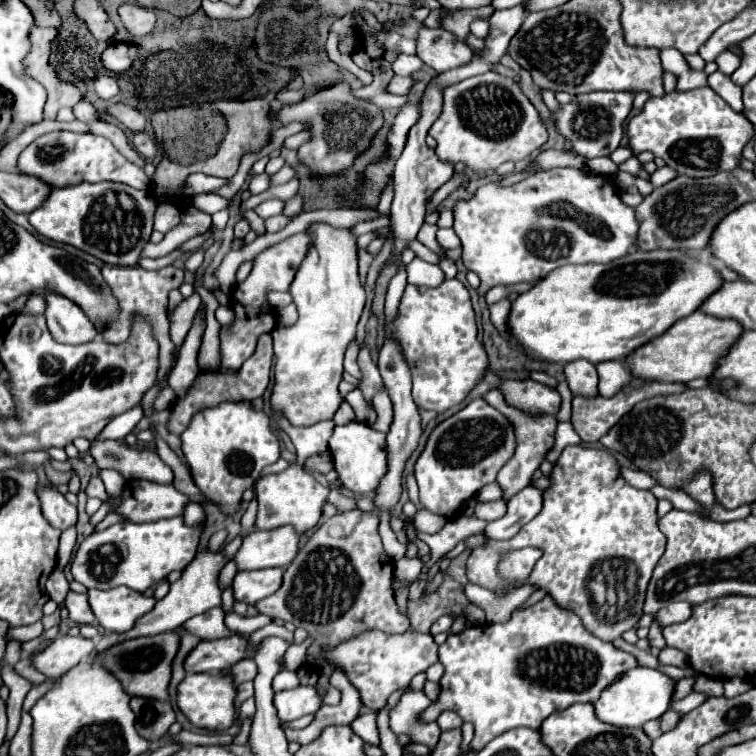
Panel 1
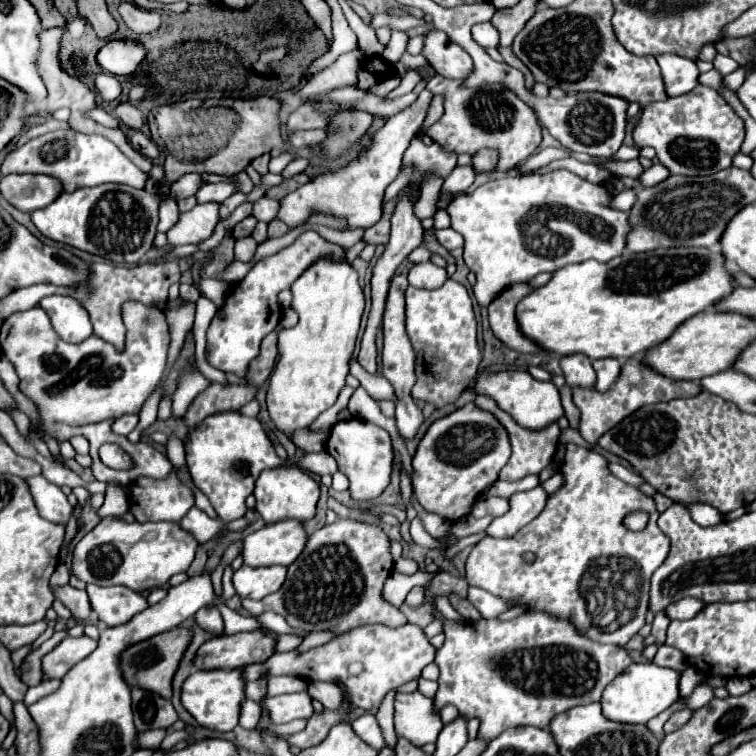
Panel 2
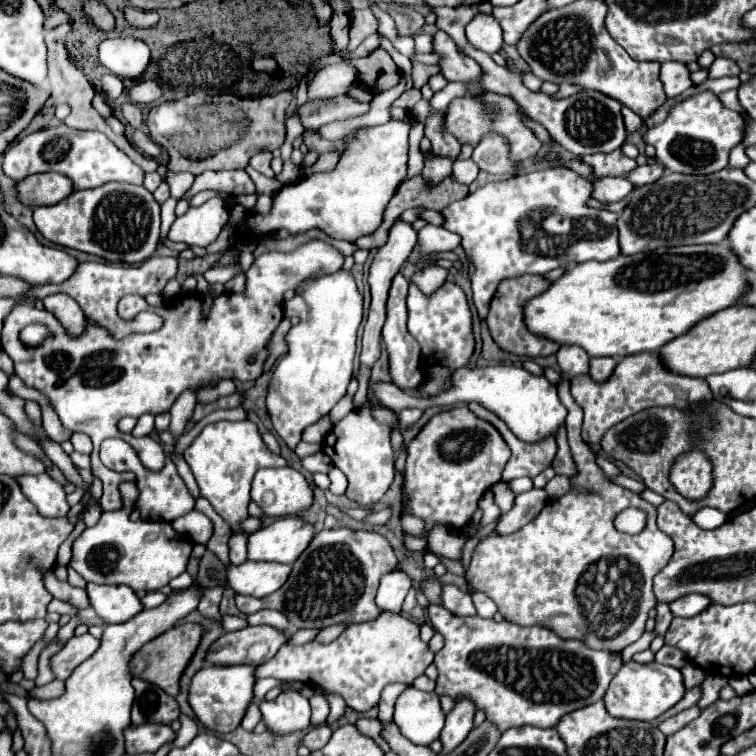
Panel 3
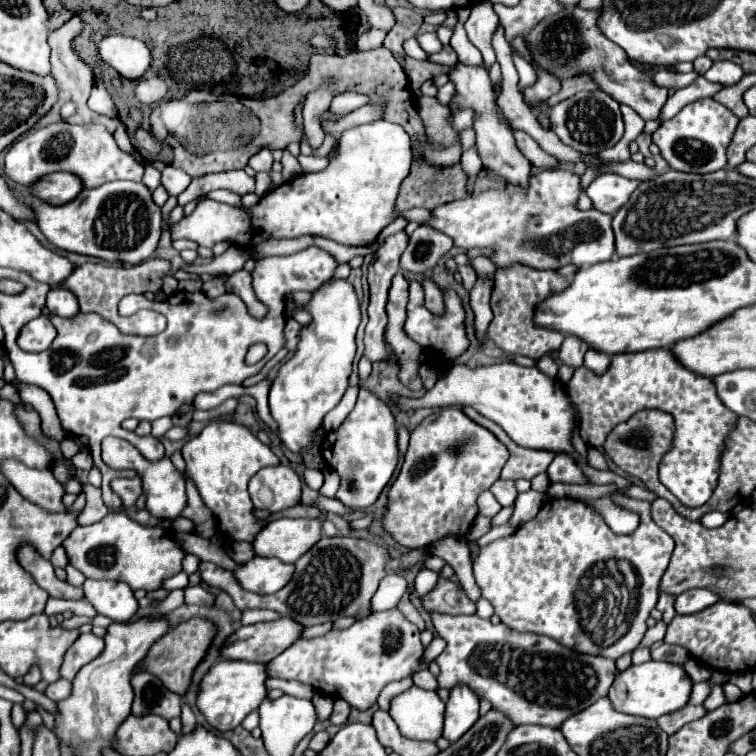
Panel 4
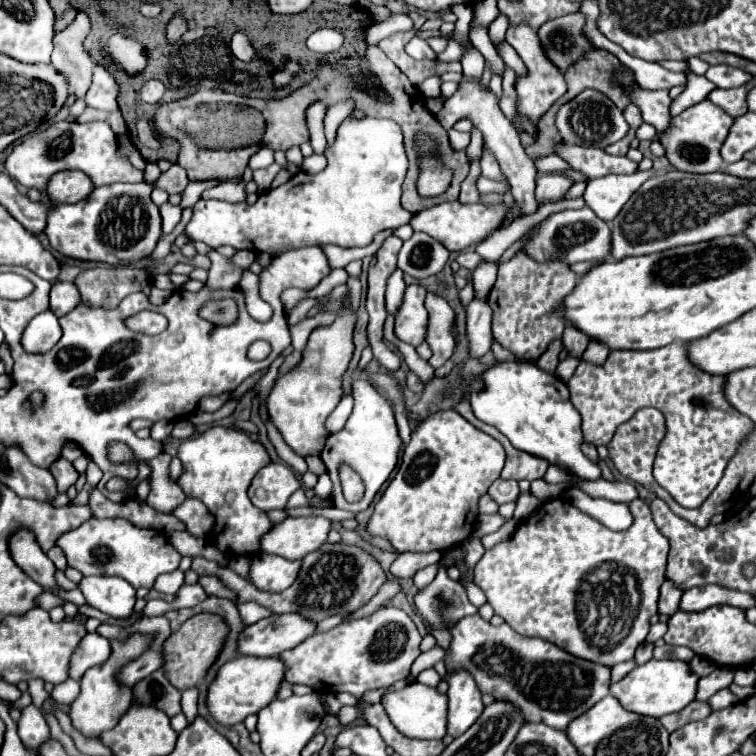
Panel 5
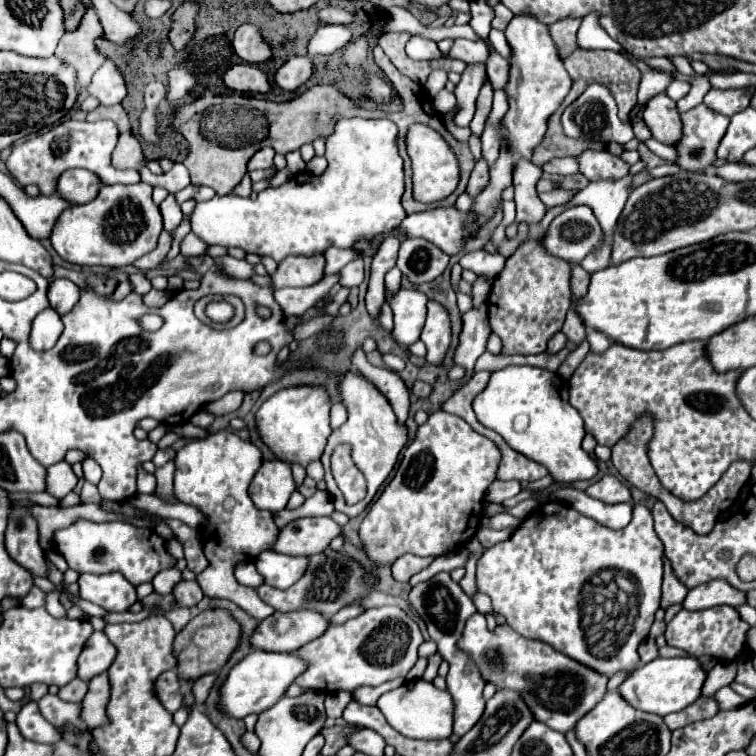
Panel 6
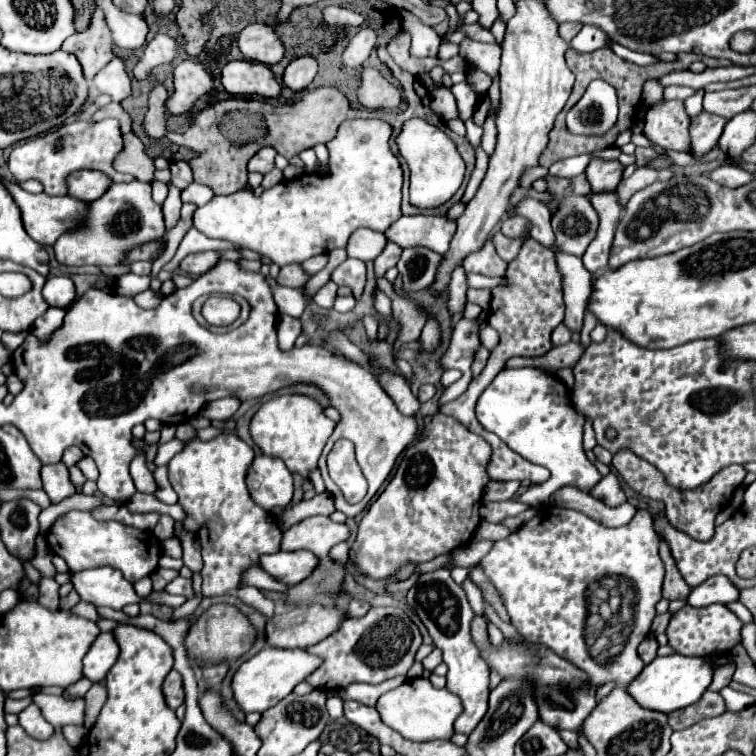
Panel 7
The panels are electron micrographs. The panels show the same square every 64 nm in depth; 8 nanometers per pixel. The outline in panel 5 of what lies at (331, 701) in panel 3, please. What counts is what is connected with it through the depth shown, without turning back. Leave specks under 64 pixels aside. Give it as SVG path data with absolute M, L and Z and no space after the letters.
M342 706L342 708L338 710L336 718L338 718L338 722L340 722L342 726L346 726L346 724L350 724L358 714L360 714L360 712L356 710L356 706Z

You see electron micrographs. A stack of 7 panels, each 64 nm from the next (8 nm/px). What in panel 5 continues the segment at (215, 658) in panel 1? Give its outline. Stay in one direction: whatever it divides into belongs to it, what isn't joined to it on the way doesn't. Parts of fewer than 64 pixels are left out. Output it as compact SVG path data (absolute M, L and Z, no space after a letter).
M274 614L252 626L246 626L238 634L238 654L272 658L280 656L314 634L314 622L298 614Z

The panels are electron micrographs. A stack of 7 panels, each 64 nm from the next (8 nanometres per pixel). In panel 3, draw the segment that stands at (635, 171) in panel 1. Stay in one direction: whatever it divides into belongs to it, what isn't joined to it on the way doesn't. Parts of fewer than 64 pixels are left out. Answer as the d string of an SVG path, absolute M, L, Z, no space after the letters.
M620 148L614 150L612 154L594 154L594 156L584 156L584 162L588 162L594 168L594 174L600 178L604 176L628 176L634 168L638 168L636 160L626 158Z

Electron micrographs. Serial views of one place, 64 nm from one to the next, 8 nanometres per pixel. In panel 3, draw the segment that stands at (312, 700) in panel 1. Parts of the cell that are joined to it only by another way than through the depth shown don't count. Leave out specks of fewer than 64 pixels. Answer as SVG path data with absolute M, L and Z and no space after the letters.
M282 692L274 700L262 700L260 712L268 730L278 734L296 732L310 726L308 698L298 692Z

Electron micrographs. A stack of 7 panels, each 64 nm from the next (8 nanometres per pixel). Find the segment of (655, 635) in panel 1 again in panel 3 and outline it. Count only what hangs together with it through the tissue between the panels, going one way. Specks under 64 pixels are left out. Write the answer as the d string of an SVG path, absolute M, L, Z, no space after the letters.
M658 604L658 606L656 606L656 612L658 612L658 614L656 614L656 628L654 628L654 632L656 632L658 636L664 636L674 616L672 616L668 604Z

